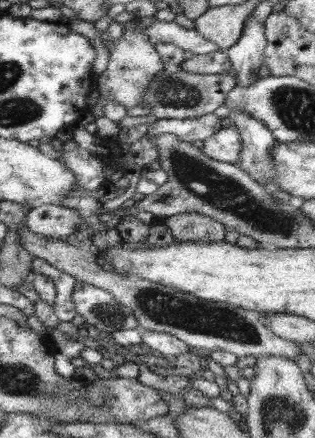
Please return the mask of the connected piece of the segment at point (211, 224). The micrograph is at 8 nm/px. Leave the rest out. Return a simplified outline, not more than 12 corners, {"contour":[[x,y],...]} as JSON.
{"contour":[[200,213],[163,222],[178,241],[225,242],[228,229]]}

